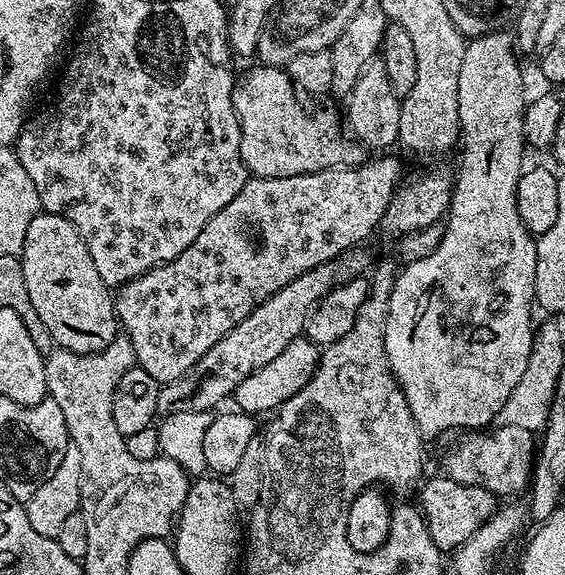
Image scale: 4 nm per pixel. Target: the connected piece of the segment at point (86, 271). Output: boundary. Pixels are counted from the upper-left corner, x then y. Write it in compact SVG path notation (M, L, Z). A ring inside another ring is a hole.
M40 211L33 222L29 222L21 259L25 270L25 287L29 289L29 302L33 302L33 310L37 310L41 322L45 322L49 334L62 351L93 354L105 350L105 346L115 340L121 330L119 317L115 314L115 297L112 289L101 282L101 274L97 274L93 257L89 255L89 250L81 234L77 234L73 222L52 212Z

